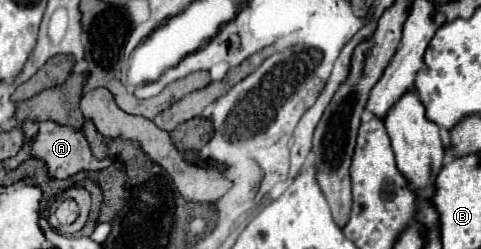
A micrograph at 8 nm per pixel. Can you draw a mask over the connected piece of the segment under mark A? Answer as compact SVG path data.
M42 121L40 123L40 131L38 135L34 137L34 149L32 149L32 155L42 159L46 165L48 165L48 173L54 177L54 179L66 179L66 177L72 177L76 175L78 171L92 171L92 169L106 169L110 167L116 157L106 157L106 159L96 159L92 155L92 149L90 149L90 143L88 139L84 137L84 133L80 129L74 129L70 125L60 125L60 123L54 123L54 121Z

